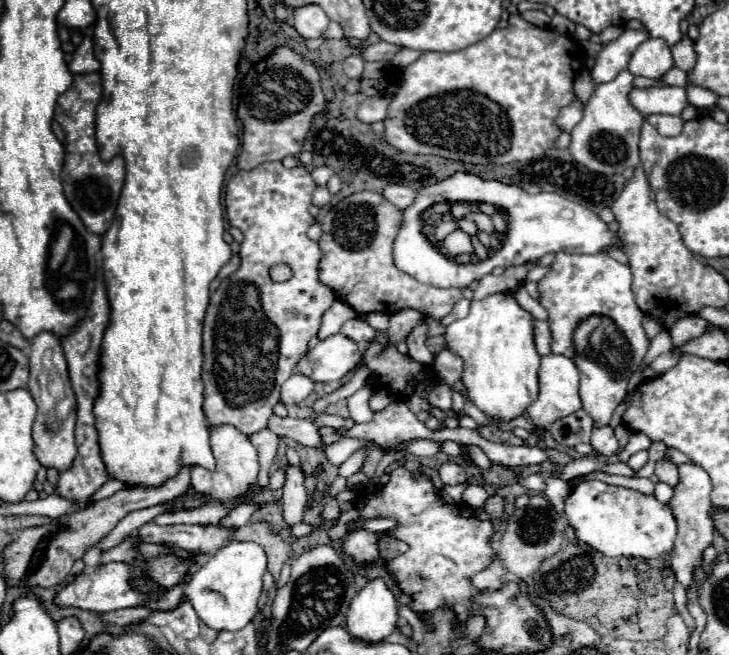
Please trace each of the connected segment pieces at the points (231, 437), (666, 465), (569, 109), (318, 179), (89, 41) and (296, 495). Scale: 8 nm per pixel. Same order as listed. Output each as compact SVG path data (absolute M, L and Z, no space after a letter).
M223 424L211 430L211 450L217 460L217 468L213 472L201 468L201 466L191 466L191 490L209 494L213 500L225 502L233 500L241 494L247 492L249 486L255 484L257 474L259 474L259 456L255 446L249 442L249 438L243 432L237 432L237 428Z
M657 460L655 462L655 474L661 482L667 482L669 486L675 486L677 480L679 480L679 474L677 474L677 466L669 460Z
M575 98L569 106L561 108L561 112L559 112L555 124L557 124L563 132L571 132L573 126L581 120L581 116L583 116L583 104L581 104L579 98Z
M319 166L319 168L315 168L315 170L311 172L313 182L315 182L317 186L325 186L327 180L331 178L331 174L333 174L333 170L331 170L329 166Z
M85 37L81 42L81 46L77 48L77 52L73 54L73 60L69 62L69 70L73 74L81 74L81 72L97 72L99 70L99 60L95 58L93 52L93 38Z
M289 464L285 470L285 486L283 486L283 516L289 526L303 522L303 510L307 504L307 490L303 484L303 470L299 466Z

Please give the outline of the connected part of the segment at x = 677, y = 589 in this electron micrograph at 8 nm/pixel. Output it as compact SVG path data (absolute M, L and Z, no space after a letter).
M675 583L674 588L673 588L673 595L674 595L676 609L683 617L684 621L686 622L689 628L690 633L692 634L695 628L695 624L693 622L690 622L691 615L686 607L685 588L680 583Z

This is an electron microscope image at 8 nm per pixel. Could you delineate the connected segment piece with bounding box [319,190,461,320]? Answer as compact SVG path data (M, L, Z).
M357 192L341 200L319 220L323 236L319 240L323 258L319 264L321 284L333 288L339 300L345 300L357 314L395 314L403 308L425 312L433 320L445 318L455 302L461 300L461 288L433 288L401 272L393 262L393 242L401 230L401 210L381 192Z

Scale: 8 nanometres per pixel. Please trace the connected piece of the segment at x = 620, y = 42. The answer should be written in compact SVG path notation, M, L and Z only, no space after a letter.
M643 26L639 30L623 30L619 38L603 44L603 48L597 52L595 66L591 68L591 80L595 84L611 82L621 70L627 68L629 56L647 38L649 38L649 30Z

